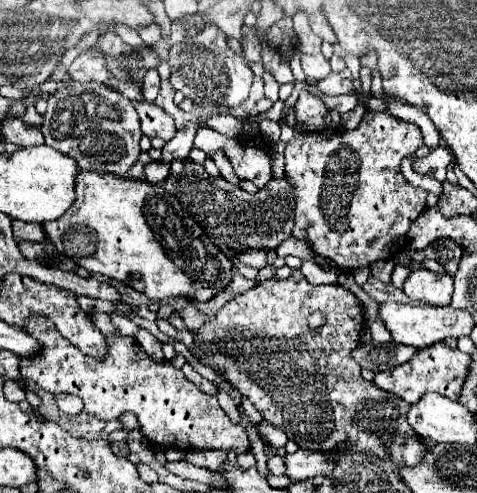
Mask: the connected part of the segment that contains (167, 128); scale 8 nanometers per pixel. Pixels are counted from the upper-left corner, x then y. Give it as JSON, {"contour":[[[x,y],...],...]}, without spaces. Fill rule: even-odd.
{"contour":[[[143,99],[143,101],[133,101],[133,107],[139,113],[143,135],[161,137],[163,141],[167,141],[175,135],[173,119],[157,103],[149,103],[149,101]]]}

